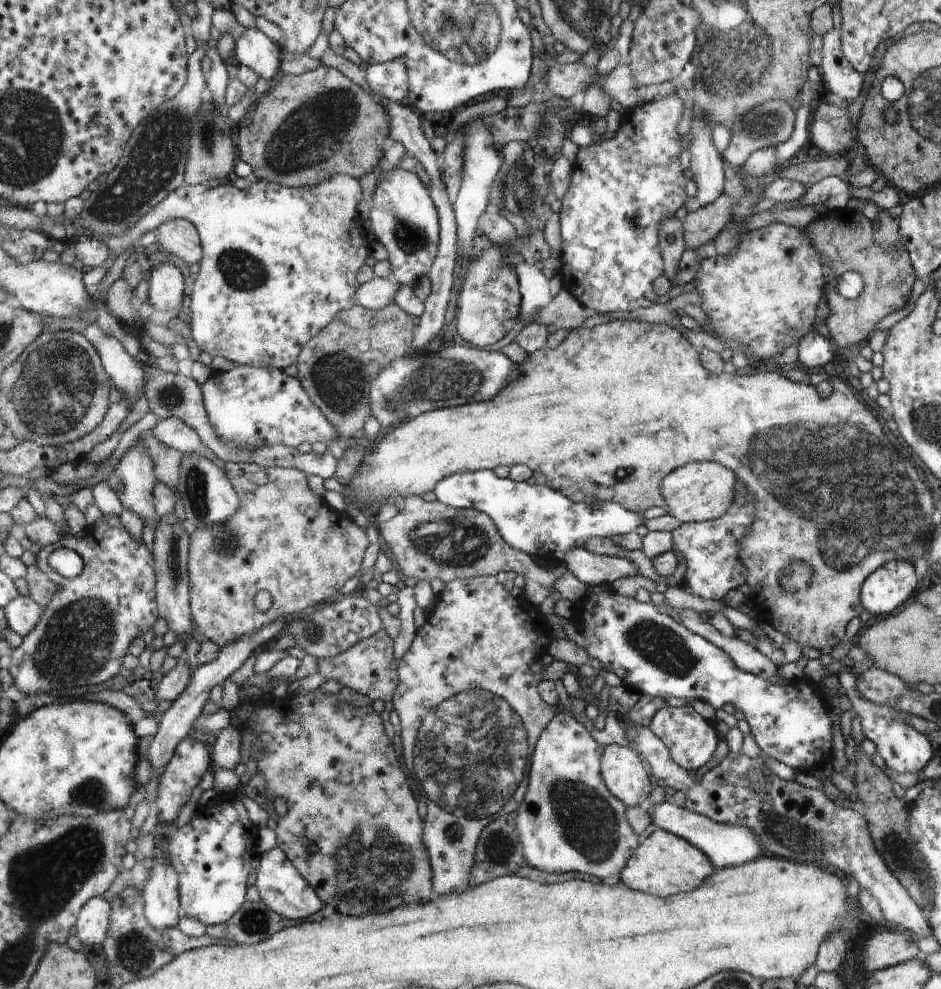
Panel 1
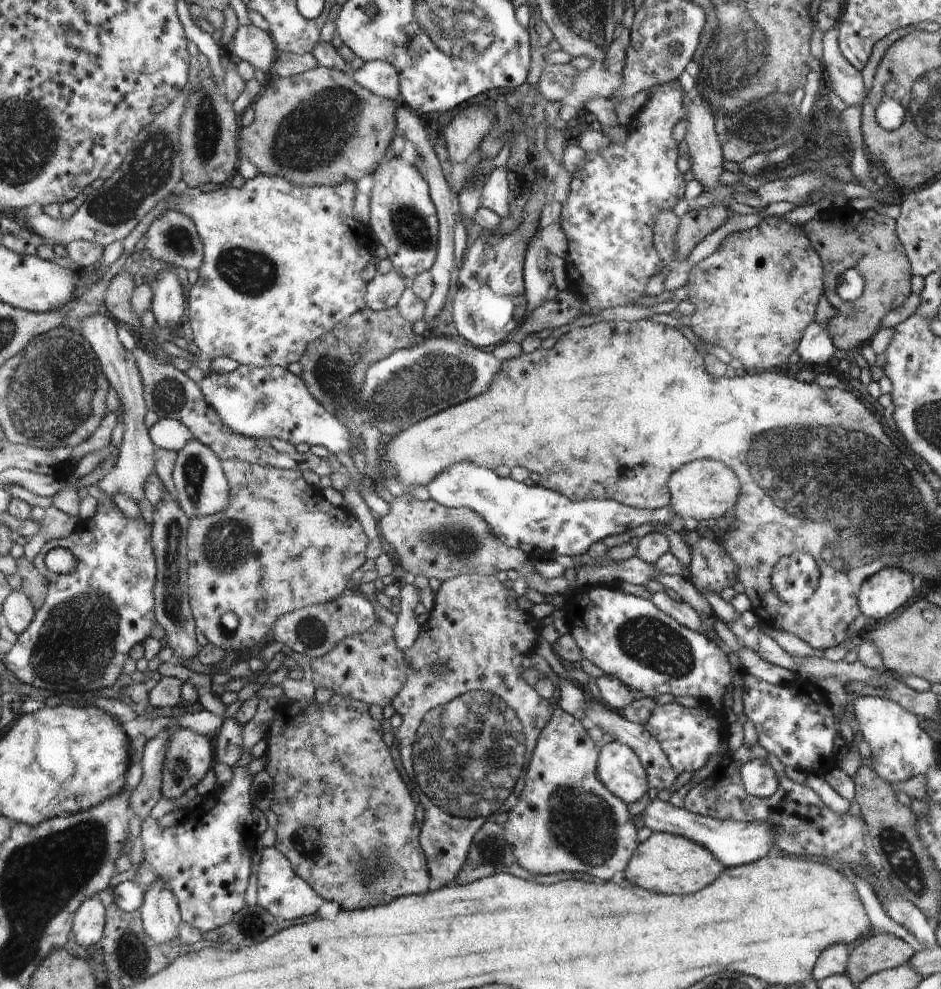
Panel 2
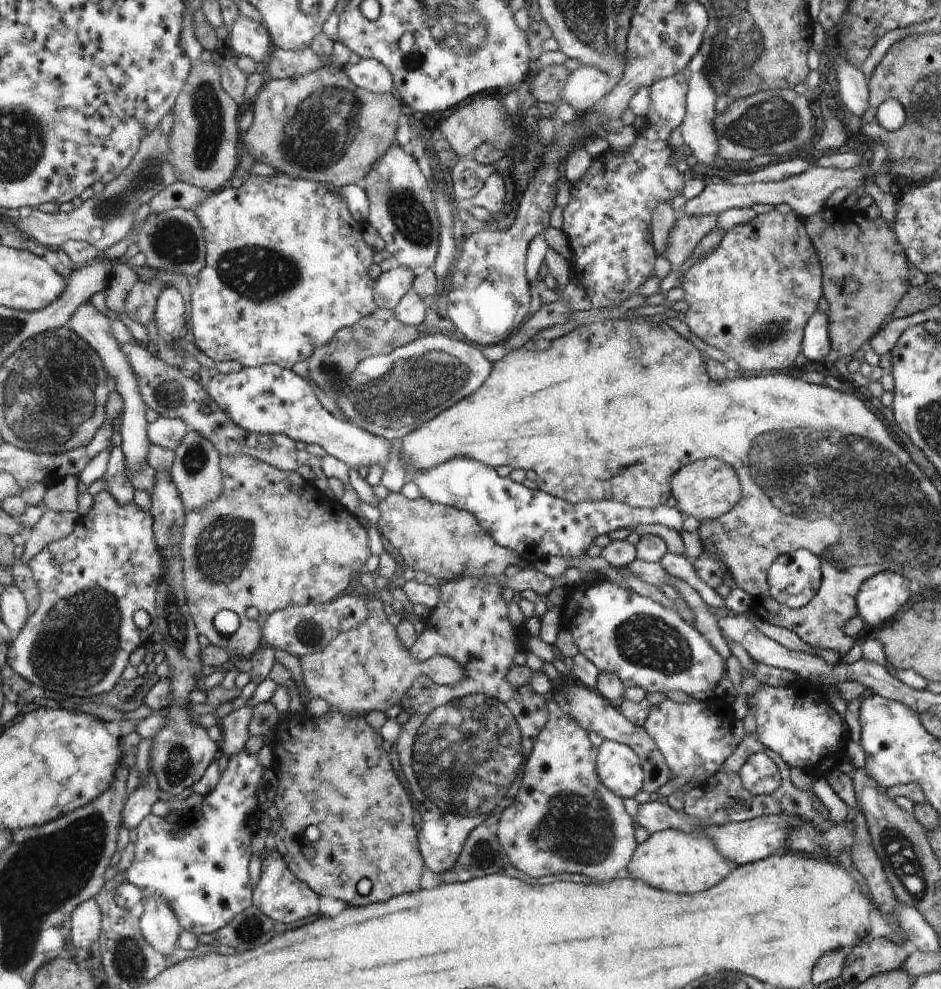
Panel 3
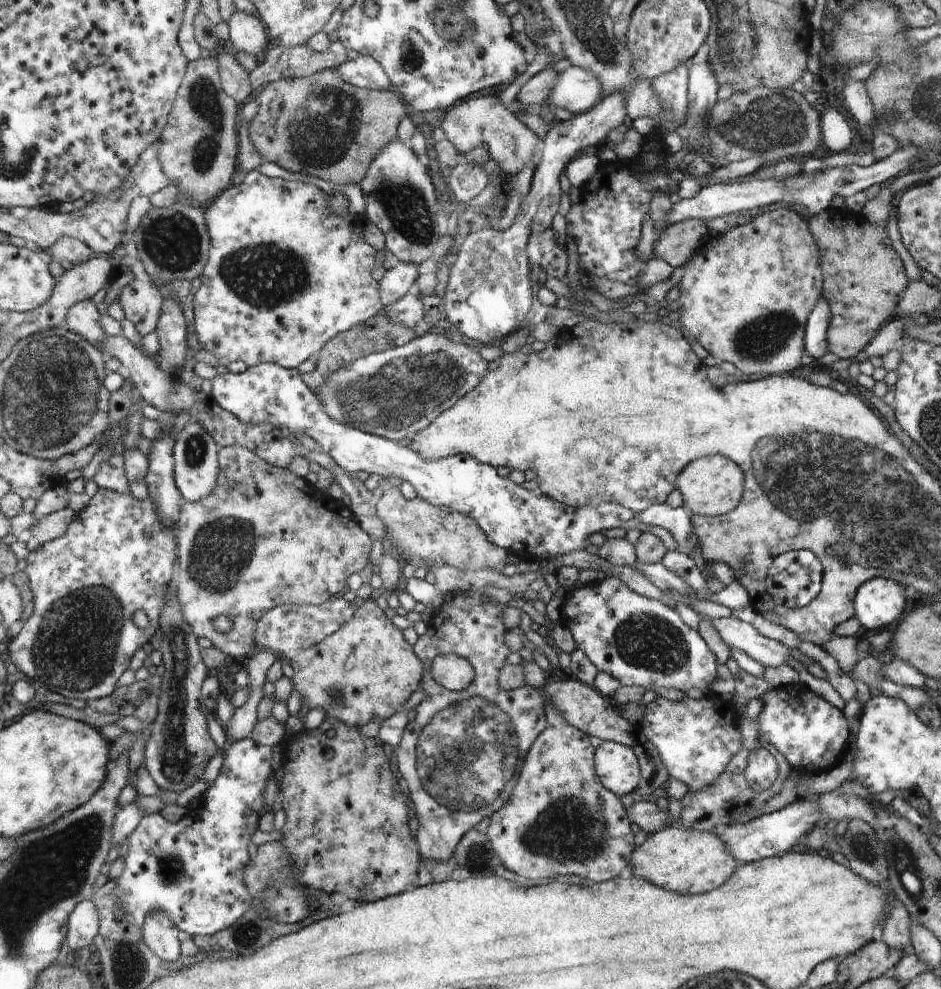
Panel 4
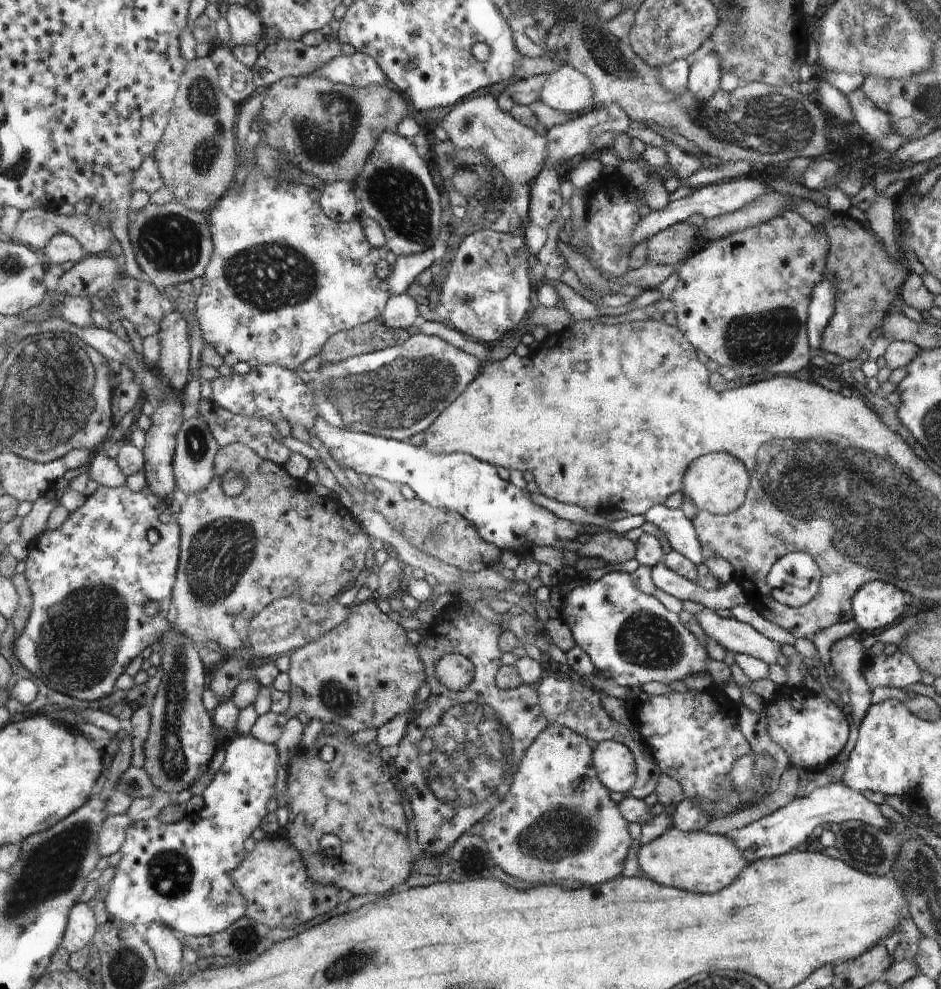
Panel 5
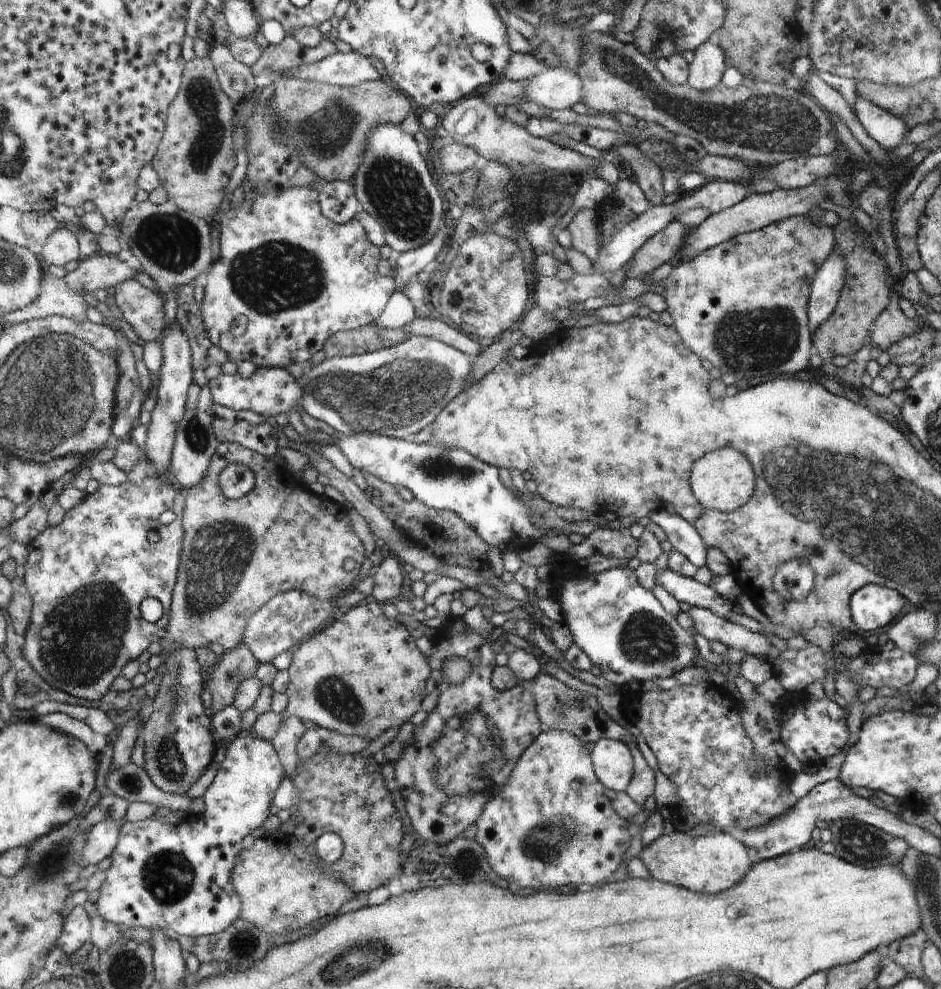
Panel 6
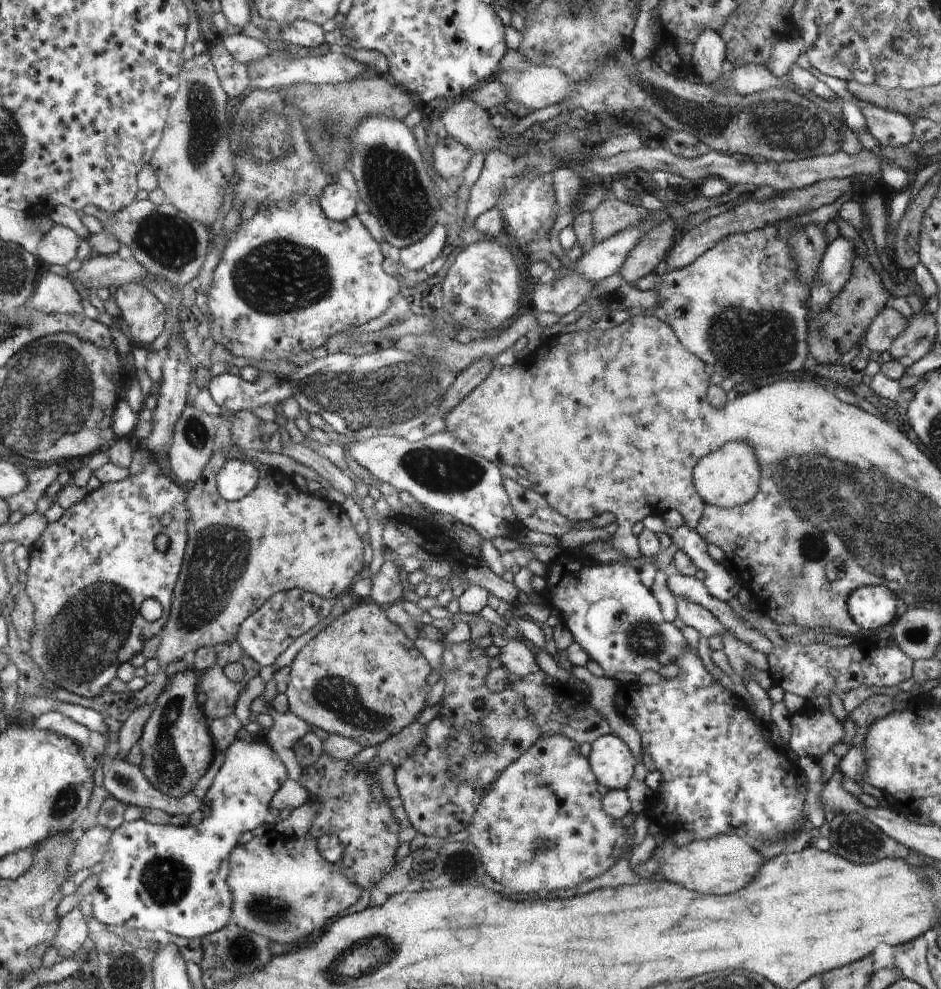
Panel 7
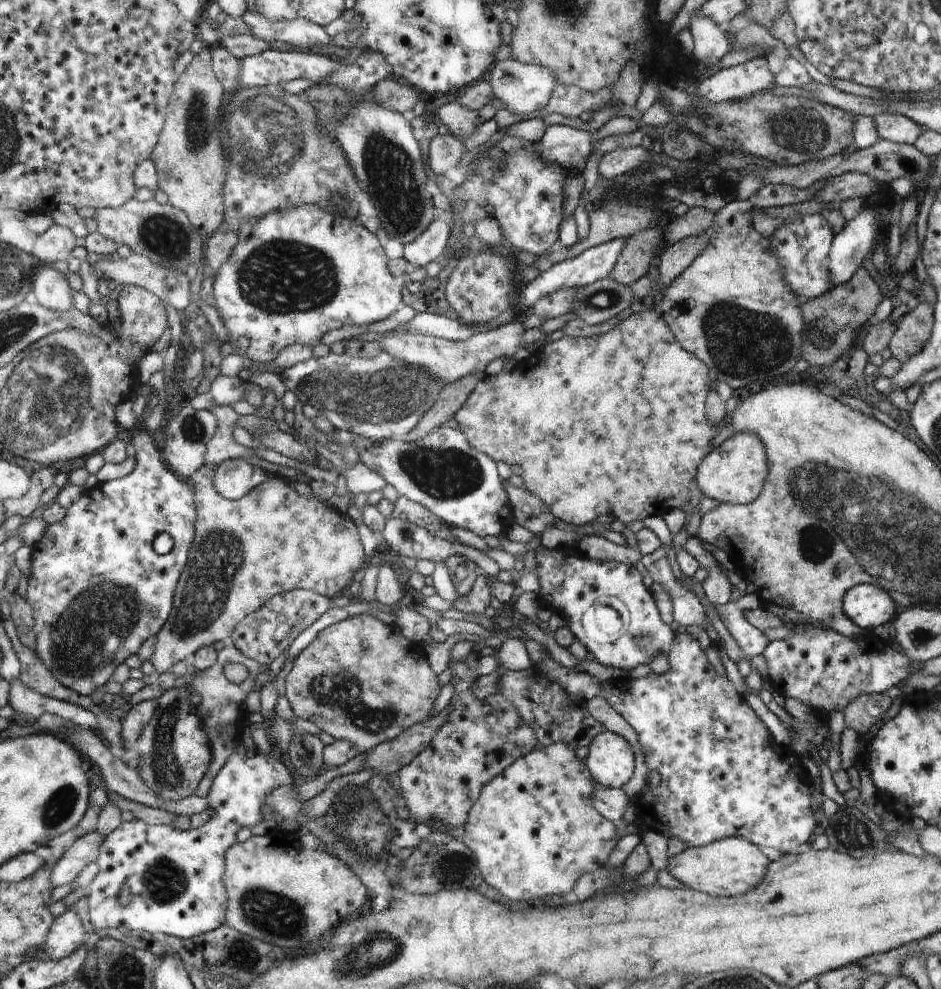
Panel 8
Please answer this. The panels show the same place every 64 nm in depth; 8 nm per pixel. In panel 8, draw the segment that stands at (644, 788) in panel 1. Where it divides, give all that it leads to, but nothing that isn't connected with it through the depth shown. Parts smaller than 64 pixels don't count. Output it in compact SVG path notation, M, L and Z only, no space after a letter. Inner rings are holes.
M612 731L598 733L588 745L585 765L604 787L621 789L634 772L634 753L624 738Z

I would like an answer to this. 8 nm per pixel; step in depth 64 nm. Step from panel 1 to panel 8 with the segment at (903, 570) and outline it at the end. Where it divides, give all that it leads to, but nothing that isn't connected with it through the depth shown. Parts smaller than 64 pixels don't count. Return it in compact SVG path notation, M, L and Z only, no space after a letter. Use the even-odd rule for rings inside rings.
M862 583L848 589L843 598L843 613L861 629L876 628L893 620L896 604L886 590Z

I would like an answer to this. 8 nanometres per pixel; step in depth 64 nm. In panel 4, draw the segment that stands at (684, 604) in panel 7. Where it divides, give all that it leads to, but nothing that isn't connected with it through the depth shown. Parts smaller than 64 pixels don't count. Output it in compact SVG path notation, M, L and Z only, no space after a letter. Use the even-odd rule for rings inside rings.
M735 616L712 619L720 638L731 648L742 650L763 667L790 666L794 654L791 648L764 637L753 625Z

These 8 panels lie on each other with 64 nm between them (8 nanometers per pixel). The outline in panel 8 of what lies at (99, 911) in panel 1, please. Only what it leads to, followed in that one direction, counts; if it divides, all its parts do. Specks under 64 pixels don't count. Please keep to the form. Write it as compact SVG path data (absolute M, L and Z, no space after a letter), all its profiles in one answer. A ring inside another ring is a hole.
M69 908L63 915L56 918L45 951L52 959L59 962L81 949L86 942L85 937L88 936L78 911Z

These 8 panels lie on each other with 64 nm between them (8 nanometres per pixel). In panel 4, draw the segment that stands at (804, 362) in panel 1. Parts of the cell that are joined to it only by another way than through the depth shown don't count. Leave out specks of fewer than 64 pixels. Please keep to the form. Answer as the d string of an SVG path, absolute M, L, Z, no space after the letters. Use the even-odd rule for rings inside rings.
M820 298L807 321L807 351L814 359L822 358L829 352L827 330L830 328L830 322L830 304L826 298Z

